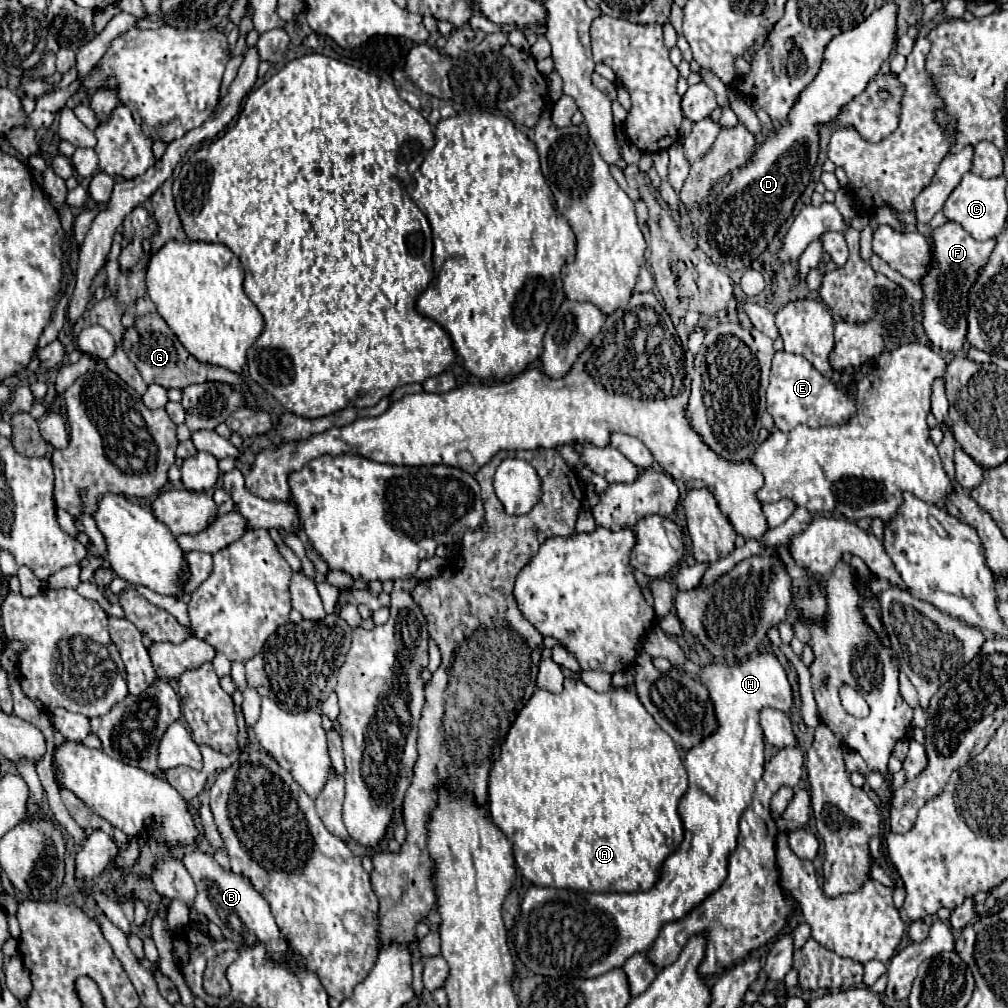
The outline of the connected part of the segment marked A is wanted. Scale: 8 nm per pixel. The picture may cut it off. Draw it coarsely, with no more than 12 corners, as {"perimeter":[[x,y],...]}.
{"perimeter":[[537,689],[489,815],[539,887],[649,891],[687,773],[629,689]]}

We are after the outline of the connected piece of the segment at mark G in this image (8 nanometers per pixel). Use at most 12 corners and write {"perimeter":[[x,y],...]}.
{"perimeter":[[149,297],[135,303],[123,349],[147,385],[241,379],[197,361]]}

